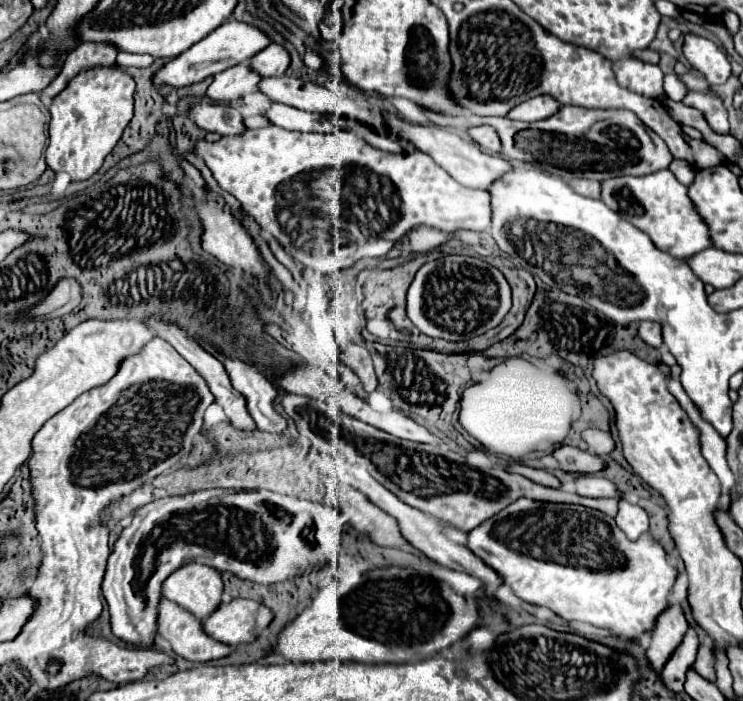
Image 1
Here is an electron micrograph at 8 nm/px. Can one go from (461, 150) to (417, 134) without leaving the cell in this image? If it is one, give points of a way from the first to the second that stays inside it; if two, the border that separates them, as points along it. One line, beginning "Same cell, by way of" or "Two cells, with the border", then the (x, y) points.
Same cell, by way of (439, 147)

